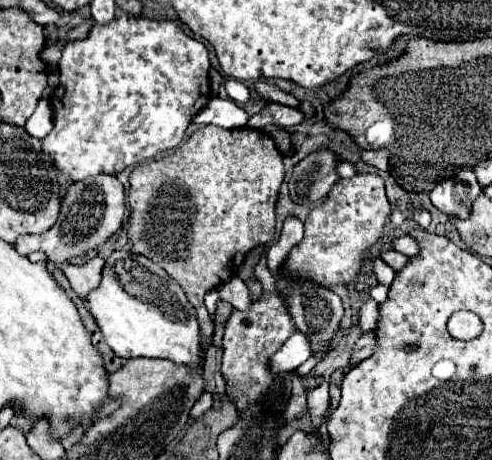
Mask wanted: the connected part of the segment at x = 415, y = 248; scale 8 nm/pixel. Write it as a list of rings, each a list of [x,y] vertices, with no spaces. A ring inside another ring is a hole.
[[[401,236],[401,238],[397,238],[397,240],[393,242],[393,248],[399,250],[401,254],[409,256],[409,258],[419,254],[419,244],[417,244],[417,240],[411,240],[411,236]]]

